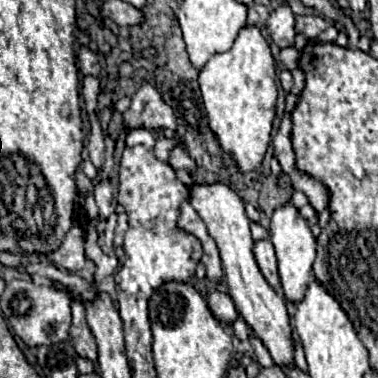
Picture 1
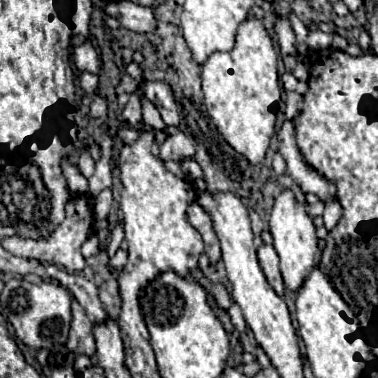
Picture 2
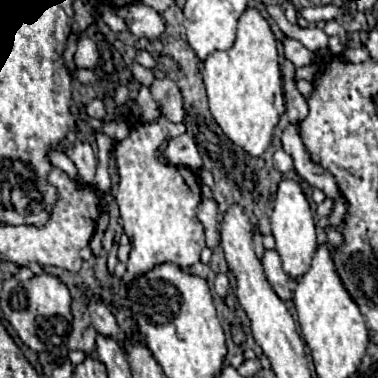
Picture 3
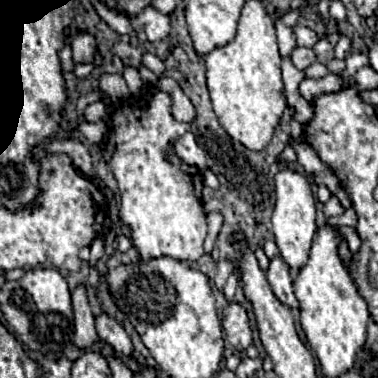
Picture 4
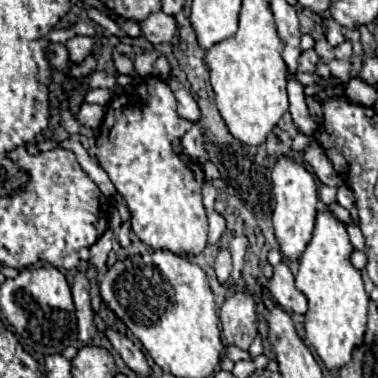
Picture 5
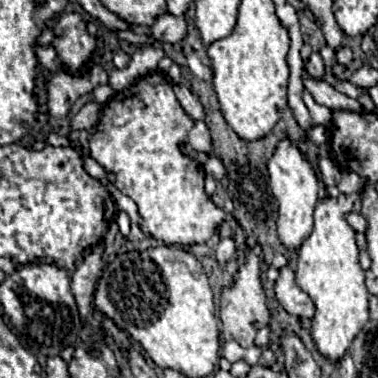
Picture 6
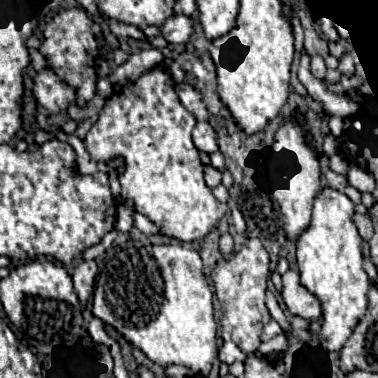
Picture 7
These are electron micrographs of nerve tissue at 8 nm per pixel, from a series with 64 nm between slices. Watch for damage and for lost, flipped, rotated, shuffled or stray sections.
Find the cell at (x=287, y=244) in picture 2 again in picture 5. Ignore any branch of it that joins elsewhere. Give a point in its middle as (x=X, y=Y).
(x=296, y=189)

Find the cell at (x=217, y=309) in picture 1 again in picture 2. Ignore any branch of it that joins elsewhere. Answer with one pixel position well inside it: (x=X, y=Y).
(x=221, y=294)

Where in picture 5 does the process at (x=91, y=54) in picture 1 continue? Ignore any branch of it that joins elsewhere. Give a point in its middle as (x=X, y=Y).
(x=80, y=46)

